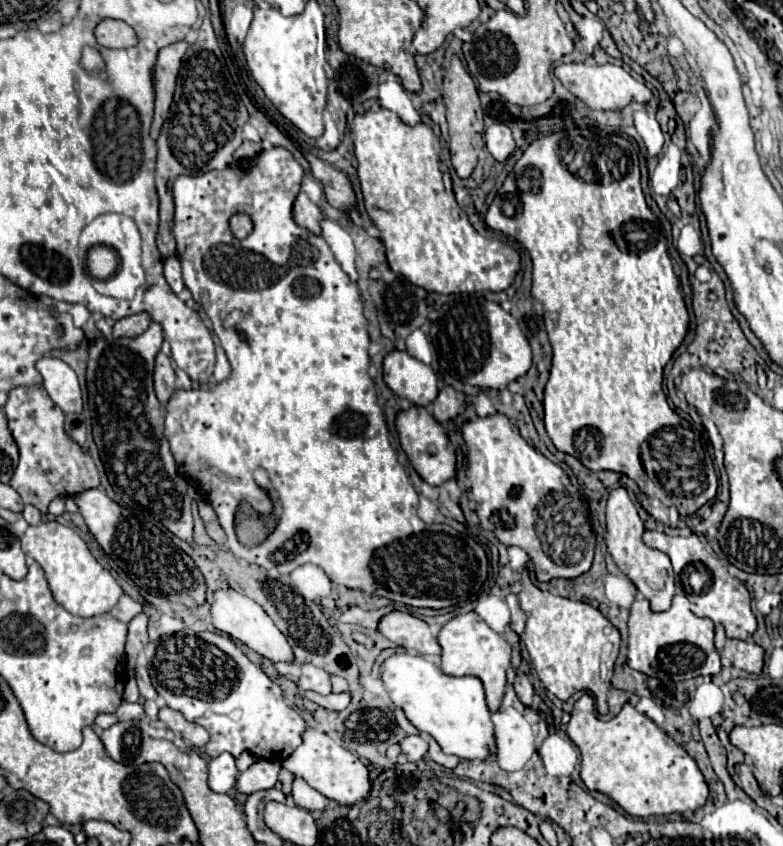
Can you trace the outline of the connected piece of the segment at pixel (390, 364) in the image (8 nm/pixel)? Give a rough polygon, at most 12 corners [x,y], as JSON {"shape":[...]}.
{"shape":[[408,352],[384,358],[384,382],[414,406],[438,396],[434,370]]}

